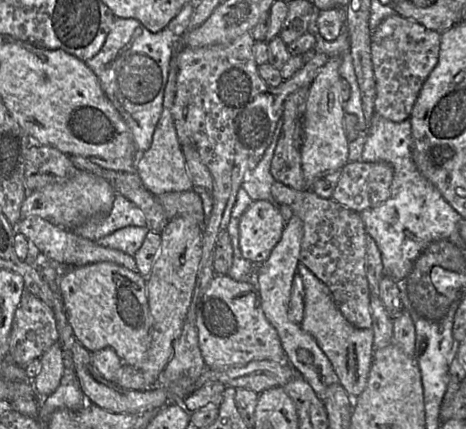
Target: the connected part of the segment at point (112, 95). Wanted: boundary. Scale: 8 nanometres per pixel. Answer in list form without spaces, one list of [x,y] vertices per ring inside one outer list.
[[[115,18],[100,51],[85,61],[129,127],[137,153],[143,153],[151,147],[163,110],[165,87],[177,39],[168,27],[152,33],[134,18]]]

